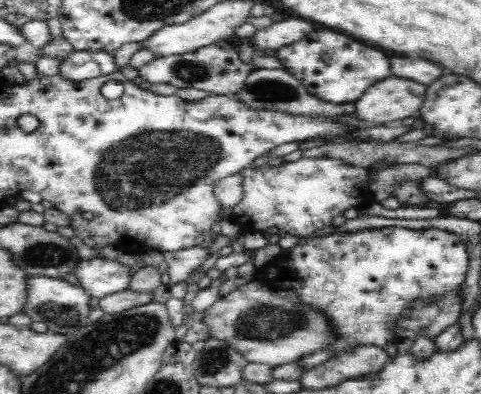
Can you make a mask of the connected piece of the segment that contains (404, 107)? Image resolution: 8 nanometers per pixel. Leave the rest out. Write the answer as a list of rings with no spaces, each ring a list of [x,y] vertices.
[[[390,75],[387,79],[378,81],[368,87],[365,93],[354,102],[355,115],[362,121],[371,121],[371,123],[398,124],[405,117],[416,116],[421,105],[423,105],[425,92],[426,86],[416,81]]]

